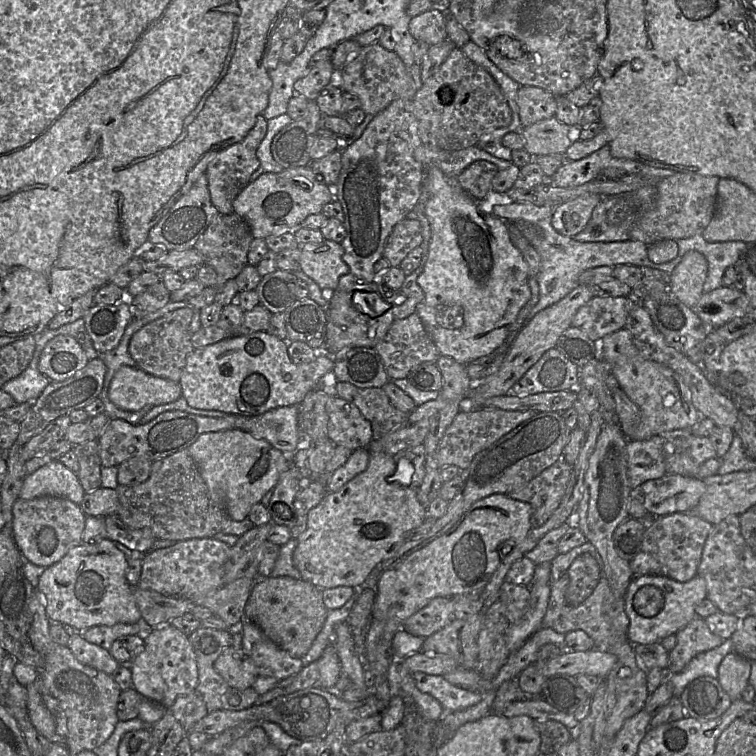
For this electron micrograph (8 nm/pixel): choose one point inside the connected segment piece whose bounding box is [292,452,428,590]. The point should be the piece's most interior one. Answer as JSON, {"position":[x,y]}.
{"position":[350,531]}

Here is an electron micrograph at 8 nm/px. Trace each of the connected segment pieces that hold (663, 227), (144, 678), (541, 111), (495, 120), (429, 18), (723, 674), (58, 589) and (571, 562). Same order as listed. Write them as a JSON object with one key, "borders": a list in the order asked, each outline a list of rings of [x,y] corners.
{"borders":[[[[676,172],[656,183],[657,198],[654,205],[641,212],[630,231],[630,240],[647,246],[661,240],[679,240],[703,234],[712,220],[717,206],[717,186],[720,178],[694,172]]],[[[170,624],[152,626],[154,629],[144,639],[144,646],[140,652],[133,654],[130,661],[132,687],[145,698],[158,703],[165,708],[172,706],[182,696],[195,691],[198,684],[198,668],[196,656],[189,637]]],[[[521,86],[517,96],[518,112],[522,127],[555,117],[557,97],[535,86]]],[[[455,47],[437,73],[422,84],[413,101],[422,145],[437,149],[461,150],[476,146],[482,135],[506,127],[512,121],[512,111],[492,75],[469,60],[459,47]]],[[[433,8],[411,18],[409,31],[416,41],[427,43],[430,47],[447,40],[445,13]]],[[[733,651],[721,661],[716,679],[731,701],[734,701],[741,698],[748,684],[749,675],[750,661]]],[[[109,539],[81,543],[42,573],[37,589],[42,593],[50,621],[60,622],[68,630],[83,631],[93,626],[132,624],[142,616],[126,580],[127,560]]],[[[589,541],[567,553],[558,554],[551,561],[550,597],[543,619],[543,627],[567,634],[574,630],[585,631],[595,643],[595,649],[610,652],[610,636],[613,627],[619,632],[619,639],[626,641],[629,619],[625,612],[624,601],[616,600],[607,581],[602,558]]]]}

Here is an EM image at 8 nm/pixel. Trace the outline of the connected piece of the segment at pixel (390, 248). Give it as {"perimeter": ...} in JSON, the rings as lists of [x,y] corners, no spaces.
{"perimeter":[[[404,218],[392,229],[386,239],[383,257],[392,267],[398,267],[403,259],[423,241],[422,227],[418,219]]]}

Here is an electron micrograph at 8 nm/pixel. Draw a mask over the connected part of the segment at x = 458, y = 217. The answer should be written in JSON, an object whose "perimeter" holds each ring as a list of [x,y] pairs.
{"perimeter":[[[429,165],[424,172],[424,188],[431,239],[427,262],[417,278],[424,299],[417,304],[416,313],[442,356],[470,364],[493,353],[508,337],[518,314],[531,298],[529,267],[510,240],[507,222],[492,215],[486,203],[478,203],[469,196],[457,178],[448,177],[436,165]]]}

